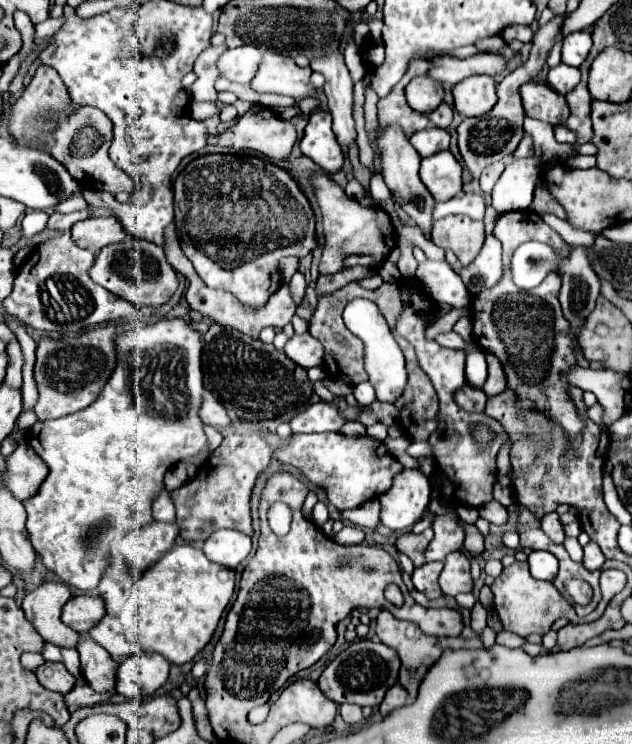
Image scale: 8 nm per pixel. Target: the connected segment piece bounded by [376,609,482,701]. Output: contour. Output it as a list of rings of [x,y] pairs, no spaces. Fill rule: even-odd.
[[[382,609],[380,615],[378,615],[378,625],[376,625],[376,635],[380,637],[382,643],[386,643],[388,647],[396,649],[396,653],[400,655],[400,661],[402,661],[402,667],[400,667],[400,685],[404,685],[404,689],[408,691],[410,695],[410,701],[416,699],[418,695],[418,687],[420,687],[420,681],[424,677],[424,673],[428,671],[430,665],[434,665],[438,661],[438,657],[442,655],[444,649],[480,649],[482,647],[482,641],[474,637],[474,631],[470,629],[470,623],[468,623],[468,611],[464,611],[464,621],[466,621],[466,627],[462,631],[462,635],[458,637],[432,637],[432,635],[422,635],[422,631],[414,625],[414,623],[408,623],[408,621],[400,621],[396,619],[390,611]]]

